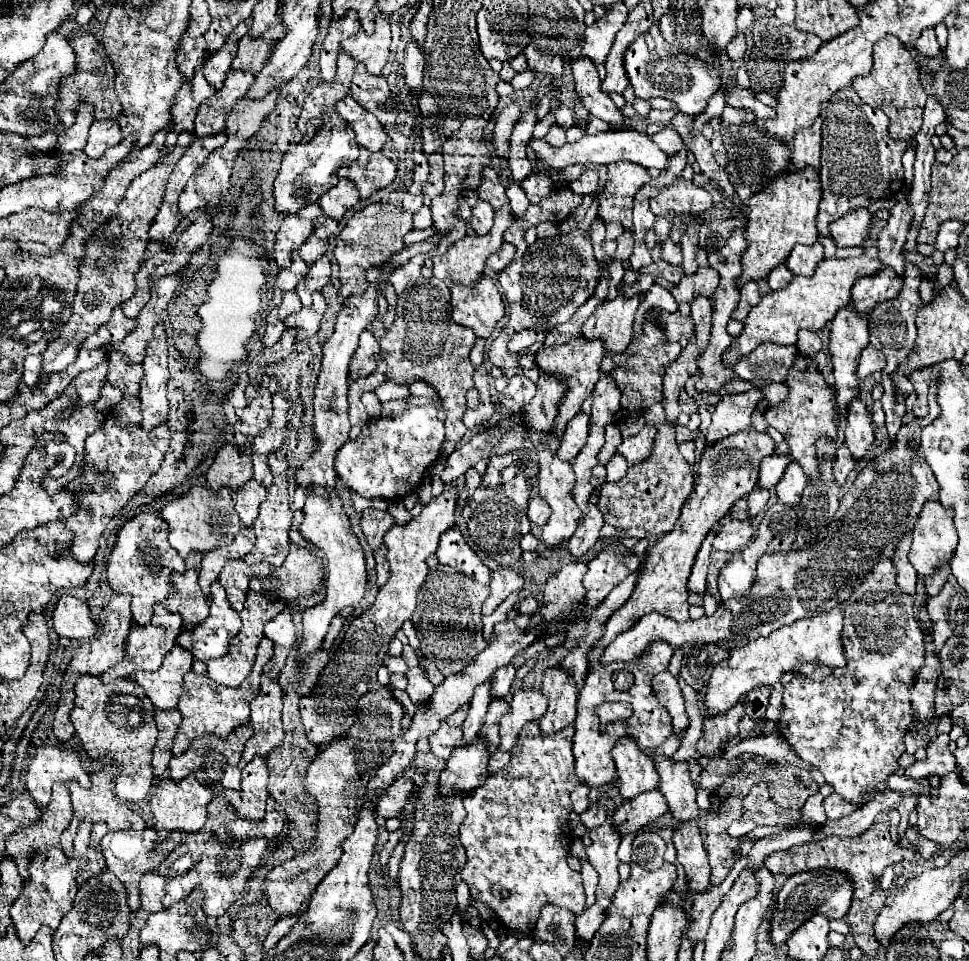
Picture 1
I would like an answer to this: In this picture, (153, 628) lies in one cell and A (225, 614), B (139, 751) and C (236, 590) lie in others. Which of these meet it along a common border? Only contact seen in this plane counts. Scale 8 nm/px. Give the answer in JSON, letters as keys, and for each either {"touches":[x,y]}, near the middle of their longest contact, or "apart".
{"A":{"touches":[176,634]},"B":{"touches":[114,678]},"C":"apart"}

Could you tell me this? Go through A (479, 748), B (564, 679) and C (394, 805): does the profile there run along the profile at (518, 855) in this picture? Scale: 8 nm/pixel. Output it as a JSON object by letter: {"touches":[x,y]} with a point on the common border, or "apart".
{"A":{"touches":[476,786]},"B":{"touches":[551,733]},"C":"apart"}

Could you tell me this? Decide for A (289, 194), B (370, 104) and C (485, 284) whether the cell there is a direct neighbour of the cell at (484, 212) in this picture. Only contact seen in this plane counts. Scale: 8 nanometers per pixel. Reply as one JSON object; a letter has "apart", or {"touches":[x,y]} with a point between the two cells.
{"A":"apart","B":"apart","C":"apart"}

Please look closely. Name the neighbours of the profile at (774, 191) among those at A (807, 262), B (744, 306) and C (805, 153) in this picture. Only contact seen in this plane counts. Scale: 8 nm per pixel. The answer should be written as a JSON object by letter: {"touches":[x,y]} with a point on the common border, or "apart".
{"A":{"touches":[795,245]},"B":{"touches":[747,281]},"C":{"touches":[805,166]}}

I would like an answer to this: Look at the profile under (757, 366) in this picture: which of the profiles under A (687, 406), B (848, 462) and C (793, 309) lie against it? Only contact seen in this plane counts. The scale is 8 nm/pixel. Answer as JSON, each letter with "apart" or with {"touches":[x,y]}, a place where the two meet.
{"A":"apart","B":"apart","C":{"touches":[760,344]}}

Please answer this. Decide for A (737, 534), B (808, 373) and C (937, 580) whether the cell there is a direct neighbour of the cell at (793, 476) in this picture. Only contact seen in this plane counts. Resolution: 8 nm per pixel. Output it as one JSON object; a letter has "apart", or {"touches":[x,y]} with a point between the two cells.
{"A":"apart","B":{"touches":[801,468]},"C":"apart"}

